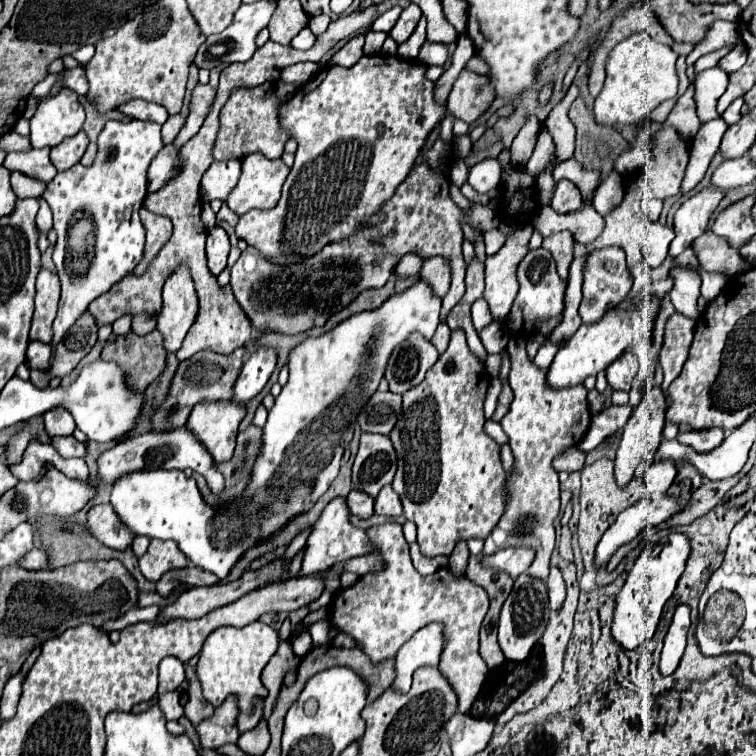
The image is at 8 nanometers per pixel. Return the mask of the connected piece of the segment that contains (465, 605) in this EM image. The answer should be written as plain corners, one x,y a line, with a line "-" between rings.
390,522
374,526
368,530
368,536
376,544
376,552
384,558
386,568
378,574
362,576
354,586
336,594
330,606
334,626
364,644
364,652
374,662
380,662
396,656
400,646
412,638
416,630
432,622
442,622
446,648
438,668
458,696
458,712
466,714
488,674
488,666
478,654
478,632
488,610
488,594
466,578
454,578
448,568
442,568
432,576
418,574
410,560
408,542
402,536
402,524

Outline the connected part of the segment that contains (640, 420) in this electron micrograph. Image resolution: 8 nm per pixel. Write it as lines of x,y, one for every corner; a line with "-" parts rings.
652,388
648,392
648,396
644,396
644,400
638,404
638,408
628,418
628,422
624,426
624,432
620,436
620,442
618,442
616,458
614,458
614,478
616,478
616,484
620,488
624,488
632,480
640,462
652,460
654,448
658,448
658,444
662,442
664,412
666,412
666,404
664,404
664,396
662,396
662,388

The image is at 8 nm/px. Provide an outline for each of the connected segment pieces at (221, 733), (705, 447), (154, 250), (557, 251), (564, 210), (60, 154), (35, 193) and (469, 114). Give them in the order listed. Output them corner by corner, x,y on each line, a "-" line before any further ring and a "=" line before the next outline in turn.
228,698
220,708
214,710
210,718
202,720
202,724
196,726
200,746
216,750
224,744
236,744
240,736
234,720
236,714
238,714
238,708
234,704
234,698
=
710,428
710,430
692,430
692,432
684,432
676,438
680,444
694,448
694,452
704,454
704,452
712,452
714,448
718,448
724,440
724,432
720,428
=
162,218
166,222
166,226
144,226
146,230
146,248
144,248
144,256
140,263
134,269
136,275
142,275
146,271
146,266
150,265
150,262
158,254
158,250
166,244
166,240
170,238
170,220
168,218
=
558,232
542,242
542,248
546,248
554,260
556,260
556,270
562,276
562,280
568,280
568,270
574,254
574,240
570,238
570,232
=
560,180
560,182
556,184
554,196
552,196
552,208
554,208
558,214
568,214
568,212
574,212
574,210
582,208
580,190
578,190
572,182
=
78,132
72,138
66,138
62,144
54,146
50,150
50,160
58,172
64,172
80,162
84,150
88,146
88,136
84,132
=
20,172
10,174
10,184
12,184
12,190
18,198
38,198
46,188
44,182
30,178
30,176
24,176
=
464,68
448,96
448,112
466,124
472,124
492,106
494,98
488,77

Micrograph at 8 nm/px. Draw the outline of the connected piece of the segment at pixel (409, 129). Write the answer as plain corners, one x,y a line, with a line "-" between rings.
362,56
352,68
326,66
320,70
318,76
314,76
310,84
300,86
294,98
280,110
280,124
290,130
298,147
278,206
264,212
244,214
236,224
236,236
278,264
304,260
326,244
350,236
370,214
390,200
398,184
410,174
428,134
444,118
446,108
434,100
434,88
436,84
426,78
424,64
396,56

